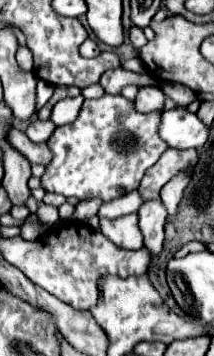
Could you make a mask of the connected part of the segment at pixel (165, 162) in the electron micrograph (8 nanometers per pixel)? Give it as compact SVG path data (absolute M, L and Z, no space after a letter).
M166 149L162 157L146 171L138 191L144 201L148 199L158 199L160 189L180 171L186 171L188 175L194 175L198 163L198 153L196 151L176 151L176 149Z

